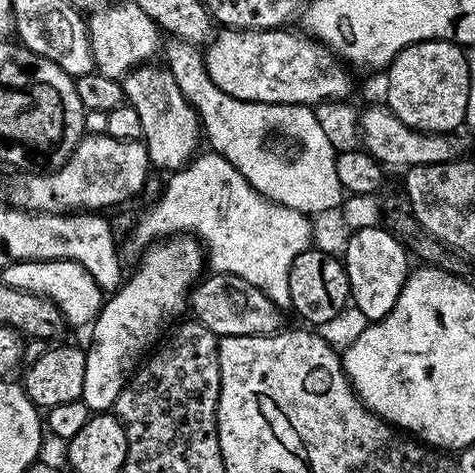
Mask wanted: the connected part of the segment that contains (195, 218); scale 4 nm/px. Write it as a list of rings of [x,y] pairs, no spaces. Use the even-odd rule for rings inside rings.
[[[212,151],[203,153],[168,176],[170,178],[161,197],[138,221],[127,245],[128,249],[137,255],[157,240],[174,234],[193,234],[207,250],[207,263],[212,272],[241,277],[255,288],[261,288],[281,309],[288,308],[291,303],[289,269],[296,257],[312,244],[312,220],[299,210],[279,206],[257,193],[224,155]]]

